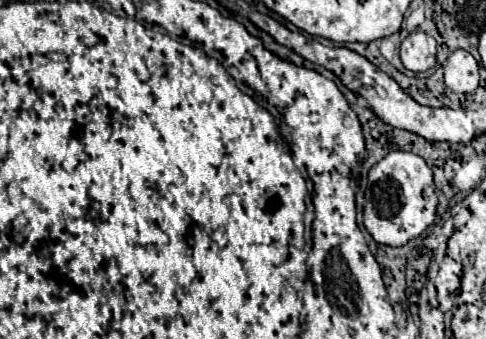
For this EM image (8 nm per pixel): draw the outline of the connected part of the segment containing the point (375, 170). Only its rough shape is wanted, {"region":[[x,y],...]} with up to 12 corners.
{"region":[[390,151],[368,173],[364,227],[402,247],[436,219],[420,155]]}

